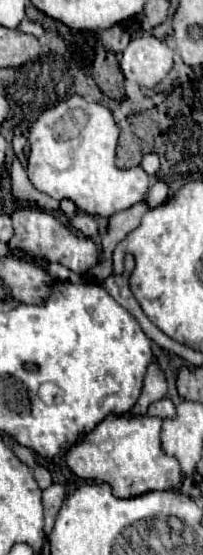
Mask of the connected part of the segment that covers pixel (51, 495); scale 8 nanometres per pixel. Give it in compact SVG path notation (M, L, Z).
M53 483L51 487L47 487L43 491L43 509L45 509L45 527L43 527L43 533L49 535L51 529L53 529L53 523L55 523L55 515L57 511L61 509L61 503L65 501L65 489L57 483Z

